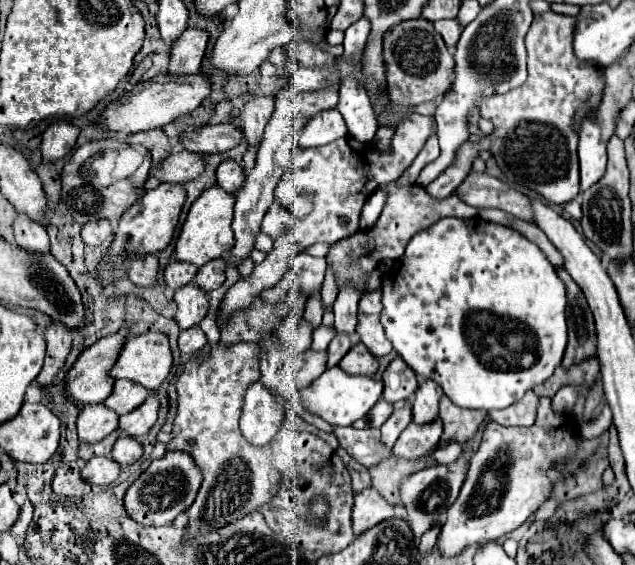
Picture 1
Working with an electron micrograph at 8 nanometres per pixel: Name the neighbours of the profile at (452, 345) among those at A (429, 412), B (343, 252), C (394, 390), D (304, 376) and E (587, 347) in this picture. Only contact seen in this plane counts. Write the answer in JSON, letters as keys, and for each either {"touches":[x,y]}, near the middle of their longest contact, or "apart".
{"A":{"touches":[434,382]},"B":{"touches":[429,227]},"C":{"touches":[408,365]},"D":"apart","E":{"touches":[564,312]}}

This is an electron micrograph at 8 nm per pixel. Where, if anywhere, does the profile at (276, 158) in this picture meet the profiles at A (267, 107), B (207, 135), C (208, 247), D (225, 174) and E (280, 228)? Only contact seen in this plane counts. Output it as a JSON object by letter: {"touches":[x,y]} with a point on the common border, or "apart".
{"A":{"touches":[267,124]},"B":"apart","C":{"touches":[231,226]},"D":{"touches":[242,185]},"E":{"touches":[264,215]}}

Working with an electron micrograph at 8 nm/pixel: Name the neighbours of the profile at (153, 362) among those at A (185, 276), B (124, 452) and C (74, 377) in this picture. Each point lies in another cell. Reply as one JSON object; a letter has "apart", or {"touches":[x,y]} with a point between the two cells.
{"A":"apart","B":"apart","C":{"touches":[116,359]}}

